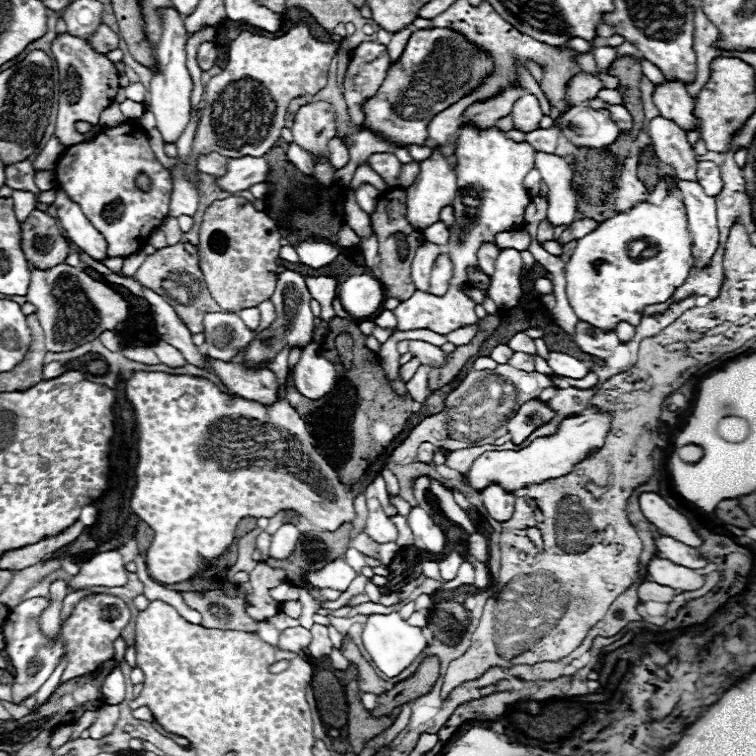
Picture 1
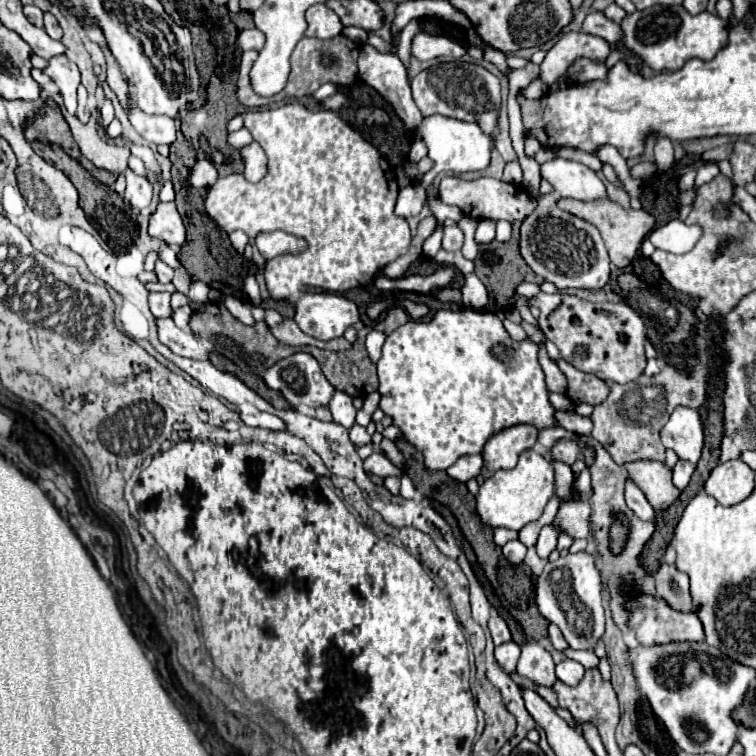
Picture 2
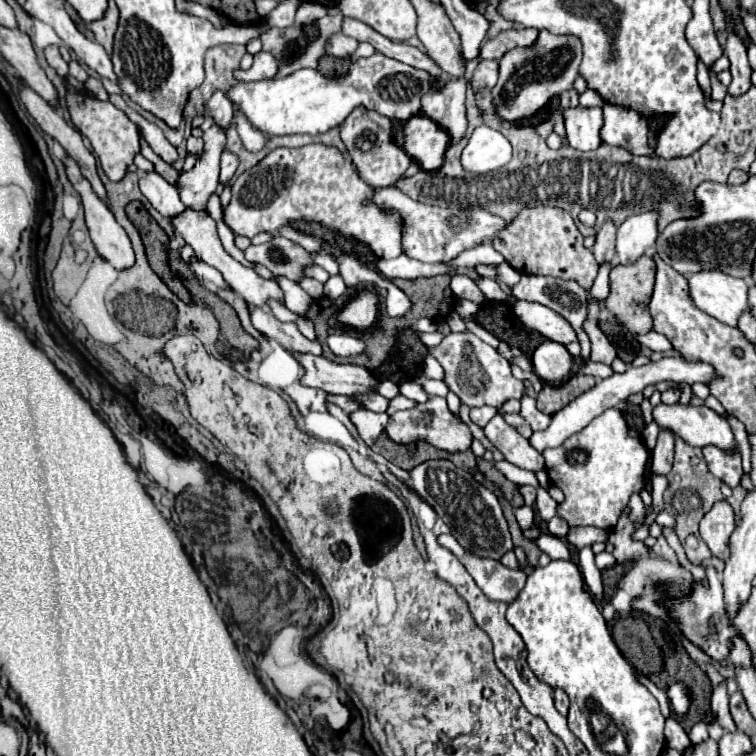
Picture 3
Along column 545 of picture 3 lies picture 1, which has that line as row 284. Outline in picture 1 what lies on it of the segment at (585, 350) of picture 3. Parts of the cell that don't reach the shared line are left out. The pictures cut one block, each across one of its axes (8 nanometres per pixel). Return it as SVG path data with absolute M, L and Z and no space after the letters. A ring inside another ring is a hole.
M286 270L278 276L278 282L276 282L276 290L272 294L272 304L276 308L276 314L278 318L272 322L270 328L262 330L260 334L254 336L254 340L250 342L248 346L248 352L246 352L246 364L250 366L260 366L262 360L266 358L272 358L278 350L284 348L284 344L290 344L290 346L306 346L310 340L312 340L312 326L314 326L314 314L310 310L310 292L304 284L304 278L298 274L298 272L292 272L292 270Z

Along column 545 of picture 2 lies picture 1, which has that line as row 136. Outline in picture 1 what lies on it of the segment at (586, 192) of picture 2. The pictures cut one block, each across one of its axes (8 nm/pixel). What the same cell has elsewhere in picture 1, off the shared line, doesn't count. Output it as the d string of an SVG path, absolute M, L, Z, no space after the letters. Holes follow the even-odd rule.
M160 8L157 12L162 24L162 34L154 48L154 58L156 58L156 68L160 70L156 70L150 80L148 110L156 116L156 126L162 132L164 140L176 142L190 120L190 96L194 84L186 68L186 30L182 14L176 8Z

